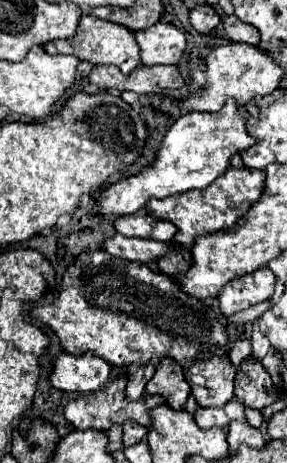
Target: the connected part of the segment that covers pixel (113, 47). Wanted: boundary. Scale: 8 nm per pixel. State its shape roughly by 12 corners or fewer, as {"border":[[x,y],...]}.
{"border":[[81,16],[77,34],[45,44],[113,64],[123,74],[139,66],[139,46],[125,26]]}

